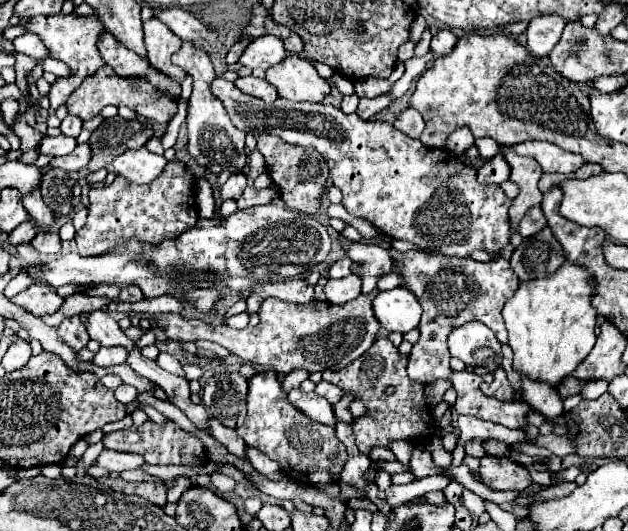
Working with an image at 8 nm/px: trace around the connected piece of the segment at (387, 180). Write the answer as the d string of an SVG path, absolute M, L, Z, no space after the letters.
M216 78L212 92L220 98L232 118L232 124L244 132L252 132L256 138L262 134L276 134L282 140L296 146L316 148L332 168L332 182L340 188L344 208L358 218L364 218L382 230L382 234L398 240L408 240L416 246L422 246L434 254L466 258L472 250L486 250L494 258L500 256L502 248L510 240L510 202L498 186L482 186L476 180L476 170L466 166L454 152L446 148L428 148L420 140L406 136L388 122L370 120L364 122L358 114L344 114L340 108L326 104L310 102L290 102L278 98L272 104L262 102L260 98L240 92L232 82Z

